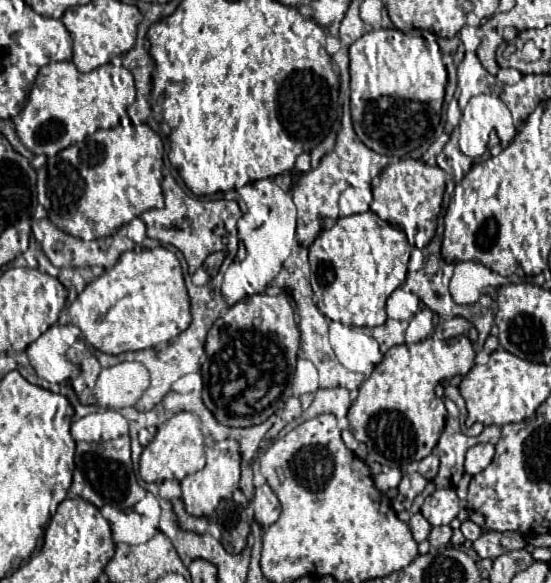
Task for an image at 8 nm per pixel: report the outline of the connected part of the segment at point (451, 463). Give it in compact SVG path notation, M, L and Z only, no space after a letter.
M445 398L445 408L447 408L447 422L443 428L443 434L437 442L437 454L439 454L439 472L435 476L435 486L437 488L453 488L459 484L463 476L463 462L465 462L465 452L479 442L491 442L495 444L501 436L499 426L487 426L479 436L469 438L461 432L459 428L459 410L453 400Z

